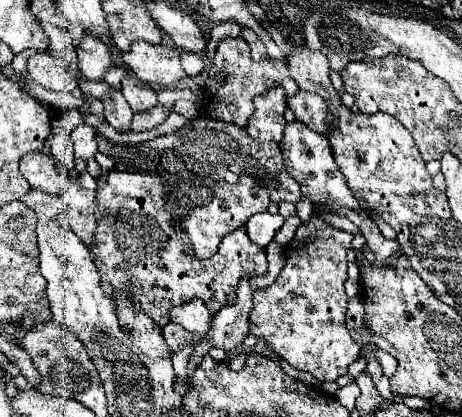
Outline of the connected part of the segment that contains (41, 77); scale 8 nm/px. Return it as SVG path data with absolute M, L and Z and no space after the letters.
M38 52L28 60L28 76L42 84L46 90L59 93L70 88L70 94L80 96L76 80L64 68L60 68L46 52Z

